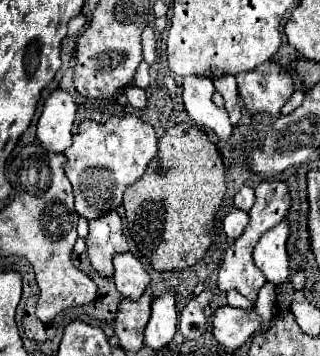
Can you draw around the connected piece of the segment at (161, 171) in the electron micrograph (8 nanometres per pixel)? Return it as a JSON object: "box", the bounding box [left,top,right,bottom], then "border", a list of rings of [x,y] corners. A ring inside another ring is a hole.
{"box":[123,124,225,272],"border":[[[175,124],[159,138],[159,154],[123,198],[129,232],[157,272],[197,264],[215,240],[215,216],[225,194],[225,166],[205,130]]]}

